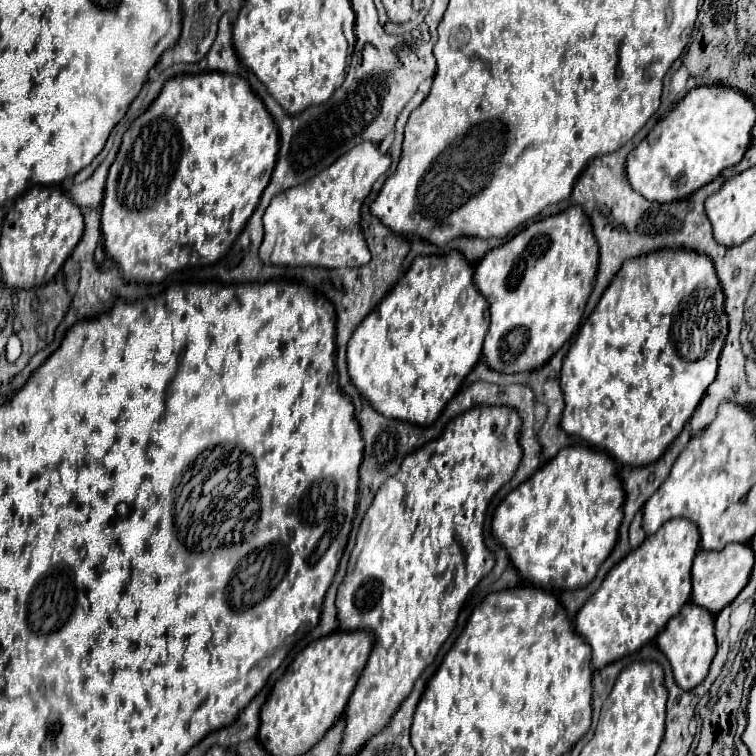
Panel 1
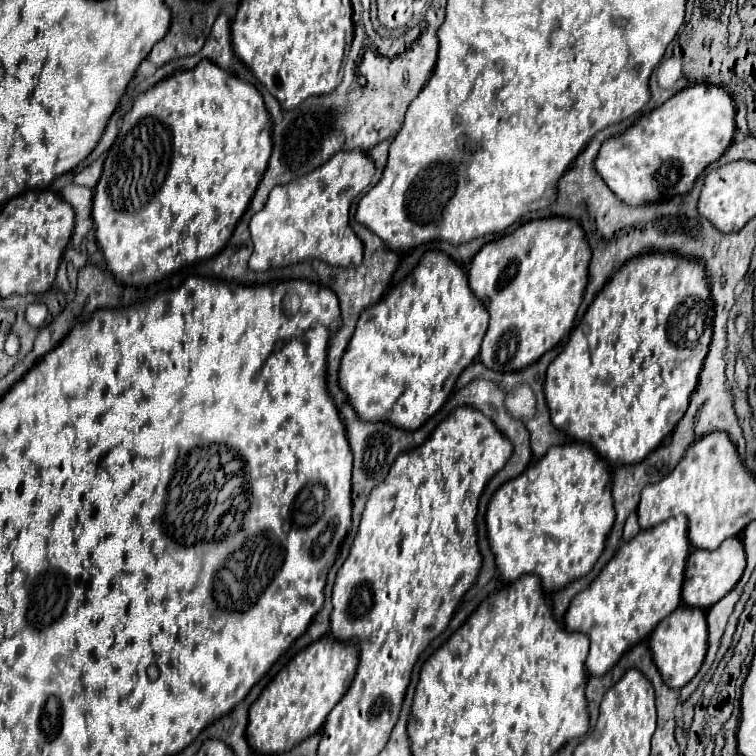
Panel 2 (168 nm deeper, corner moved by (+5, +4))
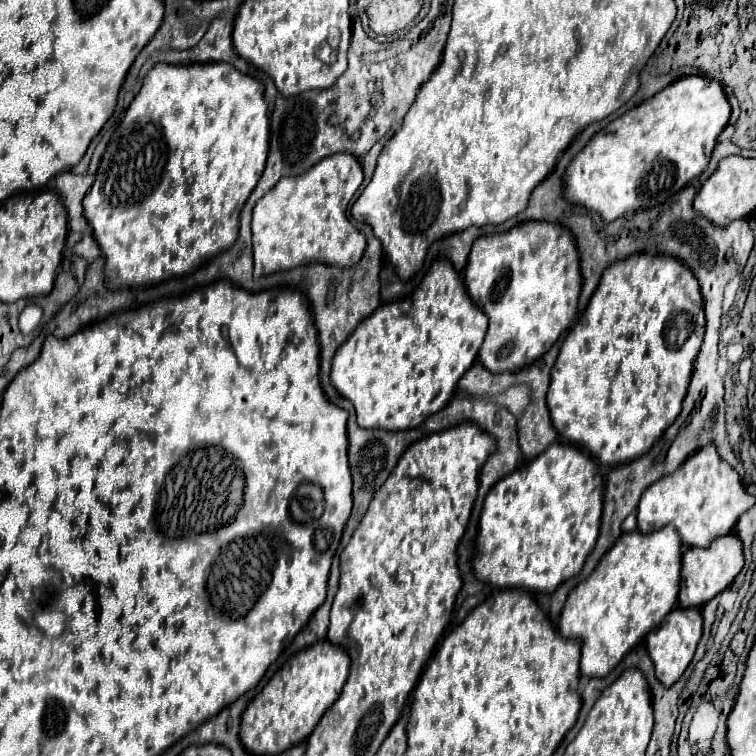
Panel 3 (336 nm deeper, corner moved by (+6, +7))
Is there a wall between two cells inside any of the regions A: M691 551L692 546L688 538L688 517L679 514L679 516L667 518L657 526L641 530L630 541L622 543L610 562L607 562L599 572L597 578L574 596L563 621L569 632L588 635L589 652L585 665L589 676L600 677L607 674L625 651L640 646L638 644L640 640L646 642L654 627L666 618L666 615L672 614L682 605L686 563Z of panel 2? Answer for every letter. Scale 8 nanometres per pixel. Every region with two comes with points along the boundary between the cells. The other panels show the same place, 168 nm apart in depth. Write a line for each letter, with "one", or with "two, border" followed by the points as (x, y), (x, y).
A: one

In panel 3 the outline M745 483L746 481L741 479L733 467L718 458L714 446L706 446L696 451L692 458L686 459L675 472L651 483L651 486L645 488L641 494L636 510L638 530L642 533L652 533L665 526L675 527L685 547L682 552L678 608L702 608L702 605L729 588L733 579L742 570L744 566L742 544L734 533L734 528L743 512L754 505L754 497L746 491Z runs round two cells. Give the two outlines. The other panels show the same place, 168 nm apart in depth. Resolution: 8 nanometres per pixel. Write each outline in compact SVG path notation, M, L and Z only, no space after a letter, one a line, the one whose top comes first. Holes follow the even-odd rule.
M706 446L675 472L645 488L636 510L638 530L652 533L672 526L677 529L683 547L707 548L714 539L734 533L739 517L754 505L754 497L746 491L745 483L733 467L718 458L714 446Z
M735 533L714 539L709 547L688 546L682 552L678 608L702 608L711 599L721 595L733 583L744 566L741 540Z

